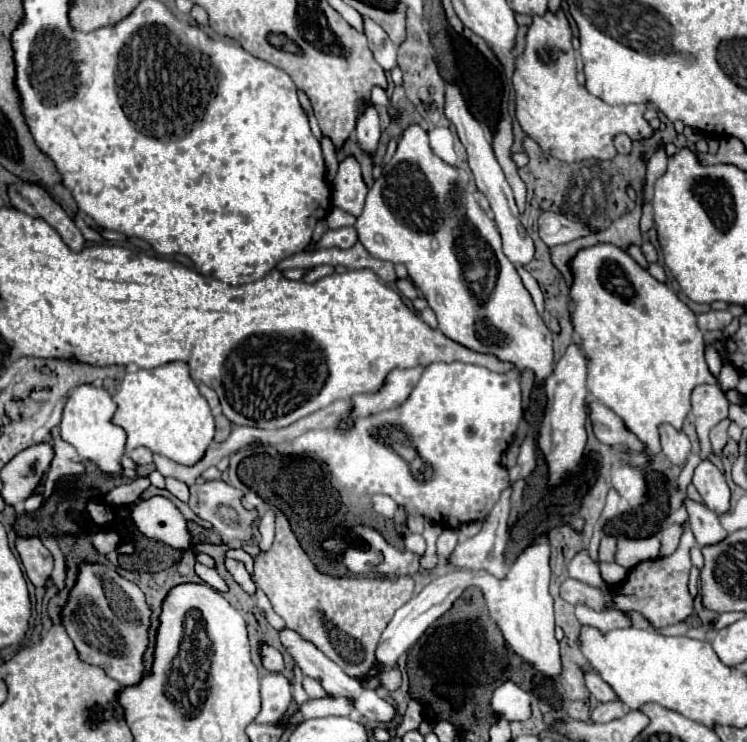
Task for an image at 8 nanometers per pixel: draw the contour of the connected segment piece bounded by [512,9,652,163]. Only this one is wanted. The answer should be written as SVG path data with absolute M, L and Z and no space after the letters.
M546 11L542 17L532 17L524 51L518 55L514 65L512 83L516 91L516 119L522 131L532 137L544 153L550 153L566 163L582 159L612 159L616 155L612 145L614 135L626 133L630 139L652 135L652 127L644 119L646 105L632 103L612 107L602 99L592 97L576 81L577 65L572 47L572 29L564 11Z

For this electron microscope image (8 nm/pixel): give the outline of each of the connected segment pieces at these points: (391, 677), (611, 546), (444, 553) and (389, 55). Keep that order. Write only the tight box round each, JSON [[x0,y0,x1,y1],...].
[[382,667,400,691],[598,535,616,561],[436,527,458,559],[362,17,396,71]]

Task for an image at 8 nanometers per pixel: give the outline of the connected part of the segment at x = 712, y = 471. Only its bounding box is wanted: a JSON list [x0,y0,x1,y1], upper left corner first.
[692,461,730,513]

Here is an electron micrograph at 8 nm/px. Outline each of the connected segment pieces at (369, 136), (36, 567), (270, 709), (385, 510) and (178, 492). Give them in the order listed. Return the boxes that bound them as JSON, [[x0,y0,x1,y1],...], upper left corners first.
[[356,101,380,153],[16,537,54,589],[256,673,292,723],[372,495,396,517],[166,477,188,501]]

